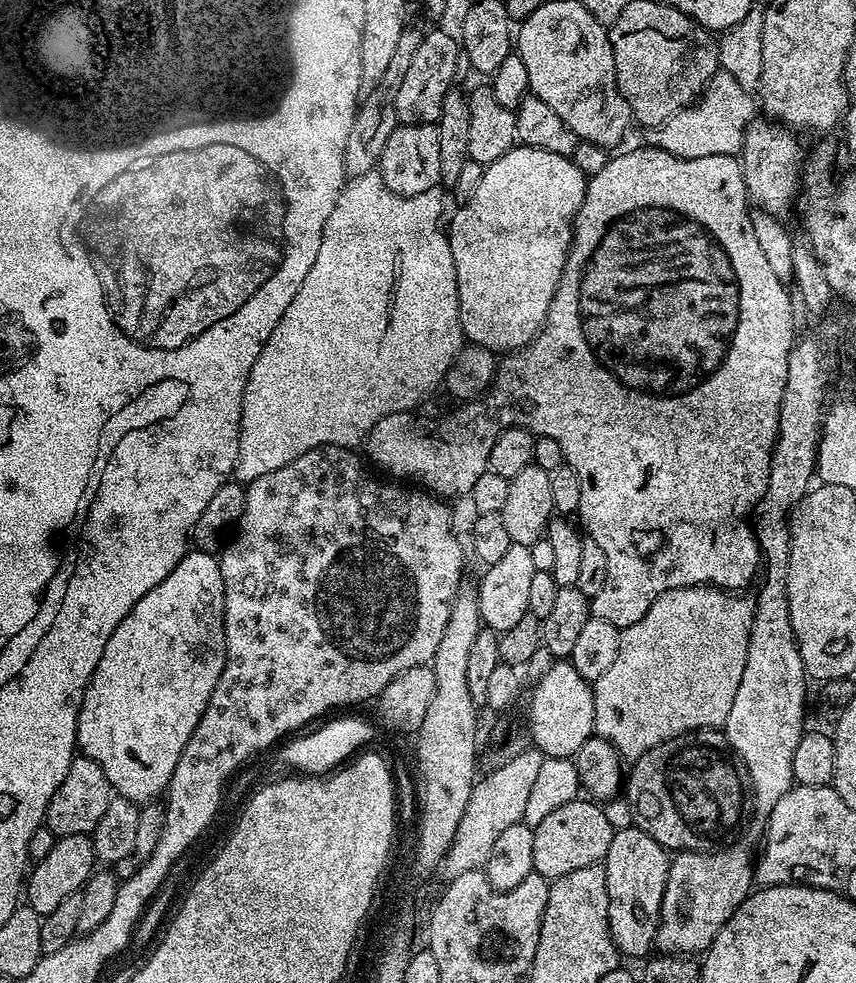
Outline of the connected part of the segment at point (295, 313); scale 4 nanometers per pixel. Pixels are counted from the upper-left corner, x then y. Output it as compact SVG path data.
M376 170L351 177L345 183L338 194L338 202L334 202L334 210L330 210L330 218L326 218L326 226L322 230L322 246L318 246L318 258L314 258L310 274L306 274L302 286L298 286L298 294L294 294L290 306L286 306L286 314L278 318L278 326L274 326L270 338L262 346L262 354L258 354L254 370L250 370L240 415L238 458L234 473L237 481L251 482L262 478L262 474L282 470L286 462L294 462L294 458L315 448L324 448L328 444L356 446L359 440L361 443L367 437L368 431L374 425L382 422L382 418L392 412L412 412L415 404L422 403L439 384L441 387L445 383L450 366L465 347L466 337L464 327L460 324L454 258L450 254L447 231L442 224L440 228L440 215L444 212L444 196L440 191L439 187L434 187L413 196L394 194L382 182L380 173Z

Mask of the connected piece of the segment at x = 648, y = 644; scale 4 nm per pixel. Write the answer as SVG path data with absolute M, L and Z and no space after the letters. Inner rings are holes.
M706 584L666 590L666 594L659 596L650 606L650 610L646 610L646 614L642 614L642 618L638 618L638 622L634 622L634 626L623 629L620 633L620 649L616 659L610 665L610 670L594 682L592 697L594 698L594 718L596 719L595 735L608 740L625 761L635 762L642 754L646 754L646 750L667 740L686 736L689 732L719 729L730 714L730 706L734 706L734 694L738 694L738 682L742 682L742 670L746 670L746 650L750 642L750 630L756 602L751 595L744 595L748 594L733 594L731 591Z

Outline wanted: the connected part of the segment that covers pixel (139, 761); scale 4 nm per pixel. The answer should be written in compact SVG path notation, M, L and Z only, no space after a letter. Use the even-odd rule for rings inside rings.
M189 550L185 552L184 557L178 562L178 566L174 566L174 570L170 570L170 574L166 574L166 578L162 582L158 582L158 586L154 586L154 590L150 590L142 598L138 598L138 602L130 610L130 614L126 614L126 618L122 618L122 622L118 622L118 630L114 630L114 634L110 634L110 642L106 642L106 650L102 650L102 658L98 658L98 666L94 670L94 674L90 678L90 682L84 691L84 697L80 703L78 710L78 724L76 726L76 746L79 755L90 758L102 766L102 774L106 774L106 778L112 783L115 795L117 797L125 796L128 800L133 800L136 806L143 806L157 799L156 795L163 793L168 787L170 778L174 774L174 766L178 766L178 758L182 758L182 750L186 750L186 742L190 742L190 738L194 734L194 730L198 726L198 722L202 718L202 714L206 710L206 706L210 702L210 694L214 694L214 686L218 686L218 678L224 669L226 660L226 638L224 637L224 587L222 586L222 570L220 569L219 559L213 553L201 552L199 550Z

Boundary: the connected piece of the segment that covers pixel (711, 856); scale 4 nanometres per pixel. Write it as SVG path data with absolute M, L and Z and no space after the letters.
M736 844L721 852L679 853L668 865L655 947L664 954L703 954L754 888L754 856Z

